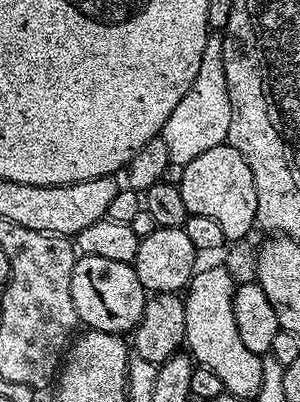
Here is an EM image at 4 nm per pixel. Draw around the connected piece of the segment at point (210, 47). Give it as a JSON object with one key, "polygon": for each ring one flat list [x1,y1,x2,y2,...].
{"polygon":[[212,34,206,42,202,62,198,65,198,78,194,78,194,86,182,94,182,102,174,106,174,114,170,114,164,123,162,138,166,142,166,150,170,150,170,158,186,165,194,162,198,154,206,154,206,150,214,150,214,146,225,143,230,130,231,113,230,94,226,86,224,41,219,35]]}

